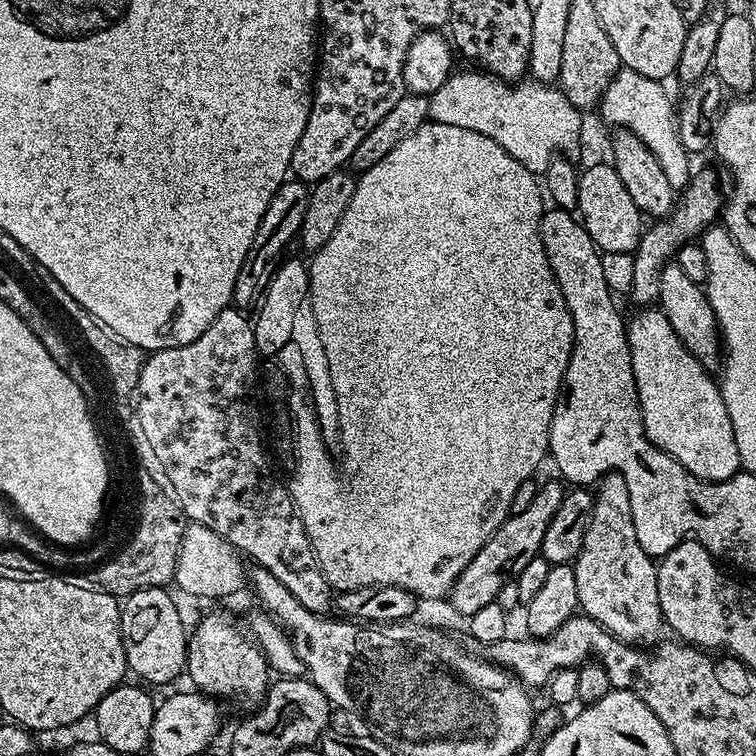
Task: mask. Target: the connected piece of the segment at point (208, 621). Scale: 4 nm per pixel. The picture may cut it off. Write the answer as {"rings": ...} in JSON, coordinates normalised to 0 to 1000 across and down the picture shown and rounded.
{"rings":[[[275,810],[259,825],[259,832],[253,832],[249,844],[249,876],[246,880],[247,898],[254,898],[253,909],[271,921],[292,923],[291,921],[308,921],[317,931],[339,934],[354,919],[357,909],[357,885],[354,872],[347,865],[344,856],[323,835],[310,825],[308,817],[299,810]]]}

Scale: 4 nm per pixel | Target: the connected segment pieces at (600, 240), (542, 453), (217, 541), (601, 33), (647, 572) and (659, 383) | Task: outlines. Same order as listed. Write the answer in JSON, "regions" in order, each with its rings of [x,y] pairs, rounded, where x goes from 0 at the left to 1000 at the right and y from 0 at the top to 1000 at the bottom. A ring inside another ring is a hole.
{"regions":[[[[808,216],[780,218],[766,229],[762,275],[767,295],[771,296],[795,335],[837,335],[847,324],[849,283],[844,272],[839,272],[839,262],[833,262],[833,255],[828,253],[828,241],[817,235],[815,224]]],[[[567,161],[553,167],[542,183],[526,188],[500,220],[489,220],[489,225],[475,229],[468,262],[463,262],[463,272],[458,272],[447,304],[442,304],[437,320],[411,340],[405,406],[392,422],[386,454],[373,458],[368,480],[384,509],[378,534],[389,567],[389,611],[392,608],[384,639],[386,663],[399,685],[399,696],[405,696],[405,713],[410,716],[418,741],[443,782],[521,774],[542,779],[557,795],[591,790],[598,771],[616,749],[622,749],[622,738],[643,722],[659,696],[675,681],[685,643],[705,634],[714,612],[726,602],[728,558],[759,458],[759,426],[717,325],[714,291],[722,270],[714,266],[714,254],[717,257],[717,243],[710,229],[690,220],[653,184],[632,177],[631,172]],[[460,354],[466,354],[466,360],[476,354],[476,365],[450,365],[450,360],[460,360]],[[481,354],[566,354],[571,370],[566,370],[566,365],[503,365],[503,360],[497,360],[497,365],[492,365],[492,360],[481,365]],[[640,354],[677,354],[677,360],[640,360]],[[418,360],[444,360],[444,365],[423,365],[423,370],[418,370]],[[582,365],[608,365],[608,370],[582,370]]],[[[247,692],[243,698],[241,722],[237,724],[235,743],[231,746],[231,774],[265,791],[299,791],[324,776],[328,759],[321,737],[307,720],[292,708],[267,696],[266,692]]],[[[780,5],[758,7],[746,46],[743,87],[738,111],[759,142],[769,148],[790,142],[806,114],[806,108],[811,106],[821,89],[817,69],[800,36],[796,34],[787,11]]],[[[807,624],[791,636],[786,646],[783,684],[775,696],[775,712],[770,728],[757,746],[759,765],[765,769],[766,808],[790,820],[795,828],[820,847],[843,854],[862,854],[869,851],[873,831],[880,829],[878,813],[870,796],[869,742],[861,741],[858,726],[844,717],[839,701],[839,680],[833,675],[833,648],[828,648],[828,632],[820,624]]],[[[852,405],[843,413],[828,433],[854,579],[890,603],[922,636],[964,635],[980,623],[979,602],[951,507],[940,503],[938,488],[907,463],[872,406]]]]}

